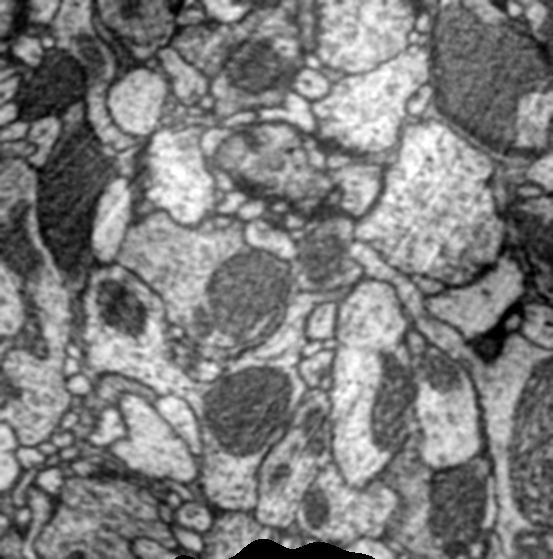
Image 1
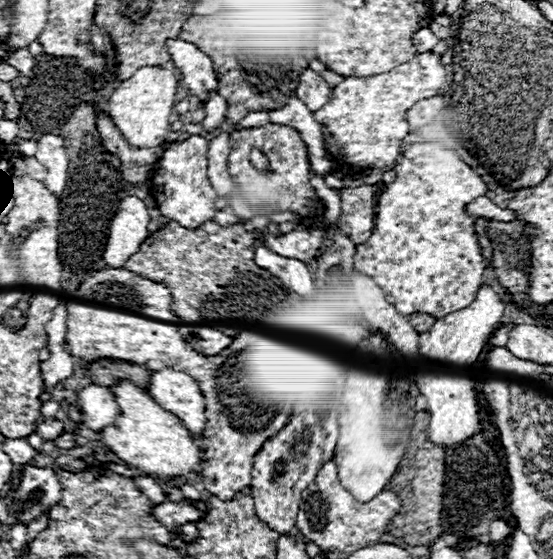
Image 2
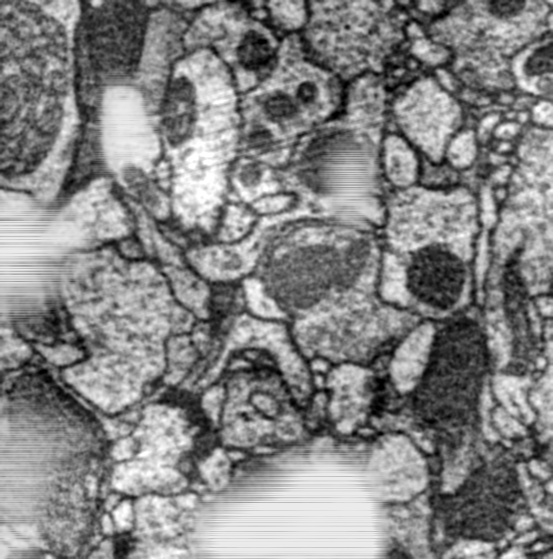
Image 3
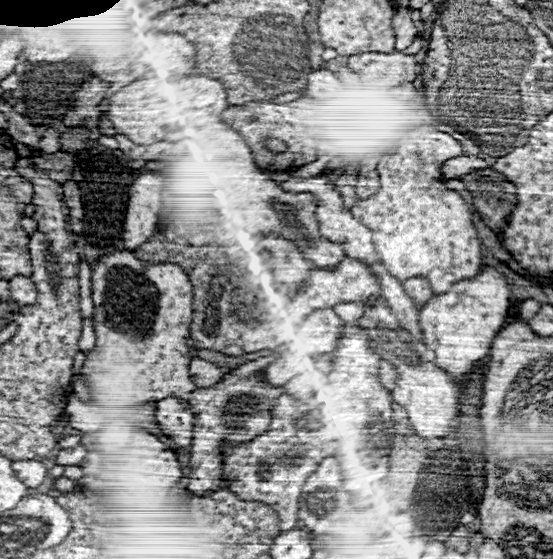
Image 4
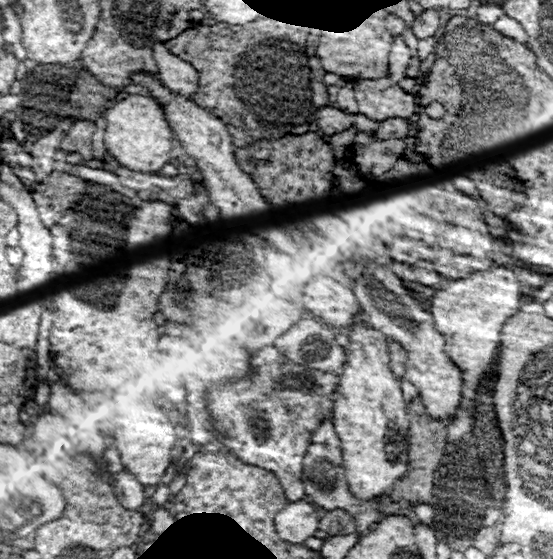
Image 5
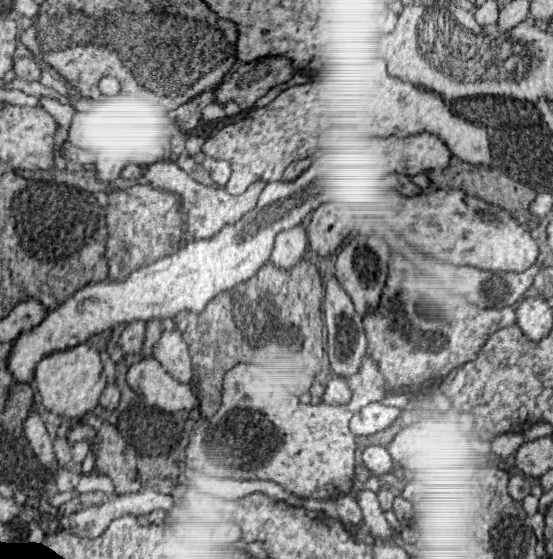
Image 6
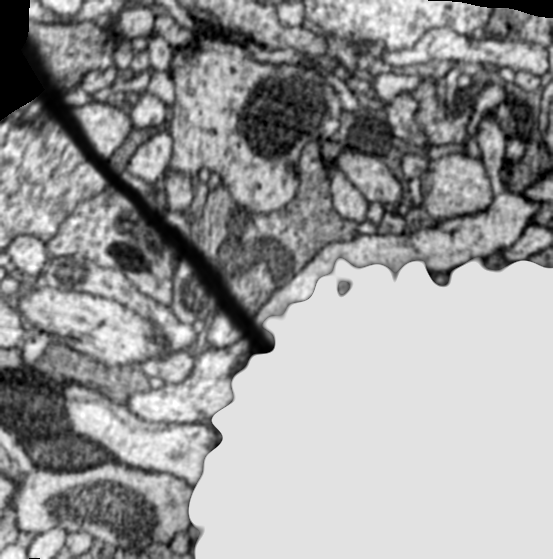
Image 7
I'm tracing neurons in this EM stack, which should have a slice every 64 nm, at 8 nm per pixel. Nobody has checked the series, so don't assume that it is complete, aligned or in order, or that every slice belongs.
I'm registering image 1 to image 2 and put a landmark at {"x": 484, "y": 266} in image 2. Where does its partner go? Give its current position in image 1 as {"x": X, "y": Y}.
{"x": 501, "y": 243}

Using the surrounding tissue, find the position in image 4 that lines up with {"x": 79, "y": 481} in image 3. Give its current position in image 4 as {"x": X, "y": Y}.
{"x": 452, "y": 55}

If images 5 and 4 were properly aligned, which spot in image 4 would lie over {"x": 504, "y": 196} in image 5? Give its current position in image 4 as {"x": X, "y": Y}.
{"x": 489, "y": 201}

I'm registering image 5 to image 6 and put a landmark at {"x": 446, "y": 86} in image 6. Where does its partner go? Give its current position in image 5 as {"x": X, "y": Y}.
{"x": 506, "y": 395}

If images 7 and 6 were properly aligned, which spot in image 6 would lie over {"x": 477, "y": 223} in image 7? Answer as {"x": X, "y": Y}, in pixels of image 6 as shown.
{"x": 51, "y": 346}

